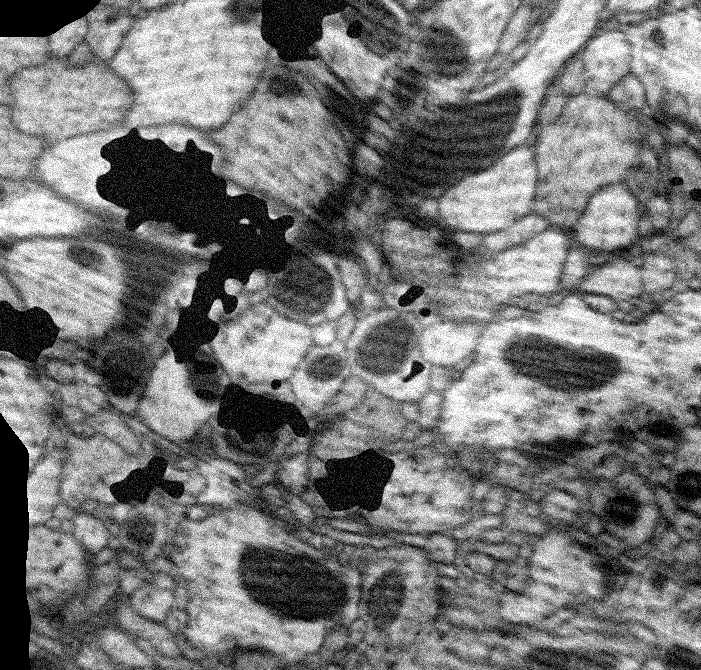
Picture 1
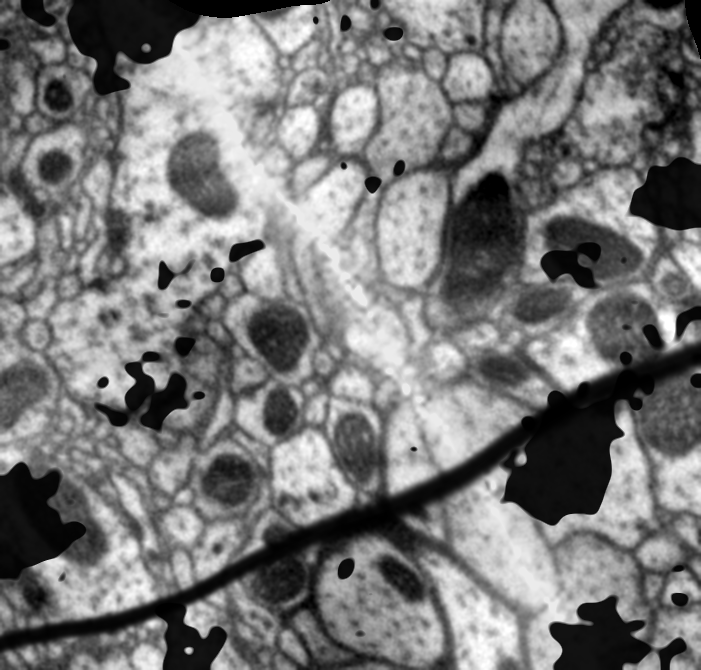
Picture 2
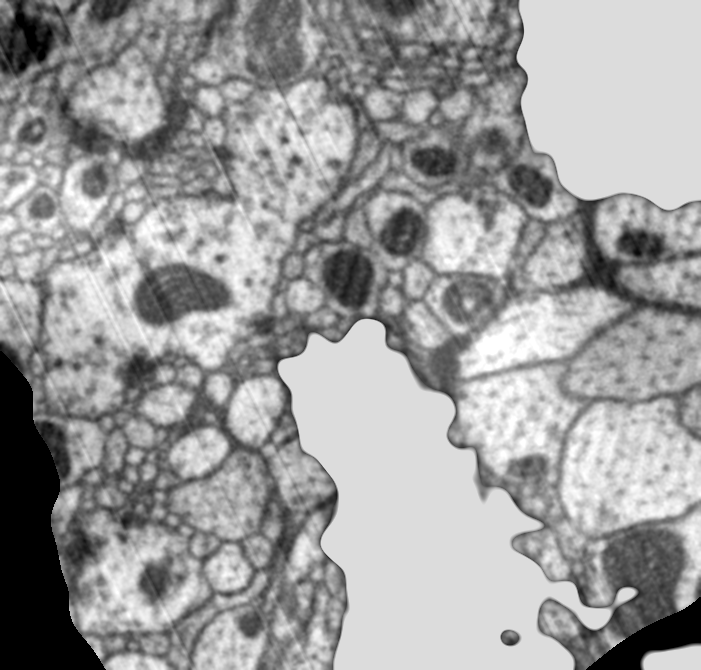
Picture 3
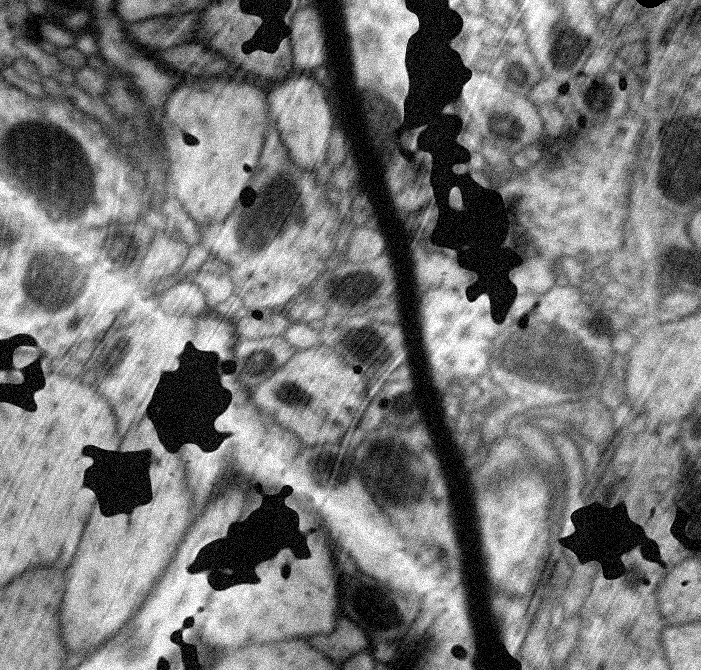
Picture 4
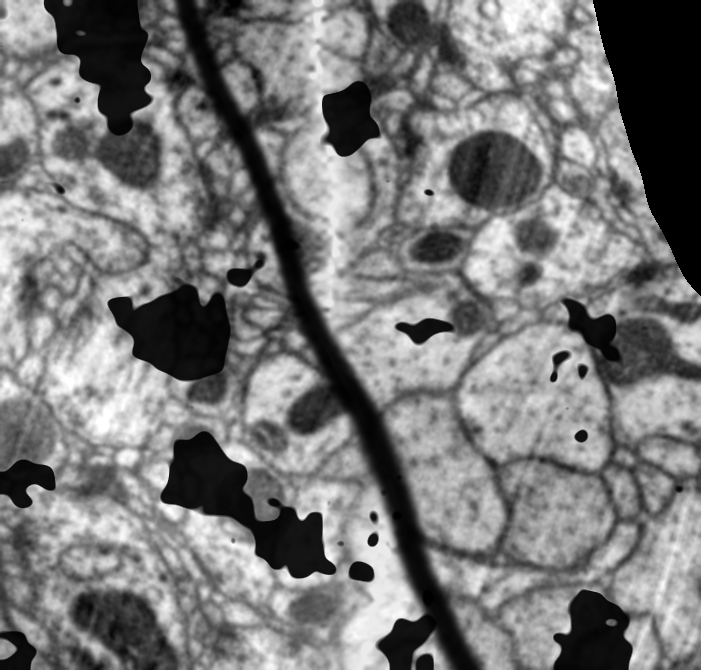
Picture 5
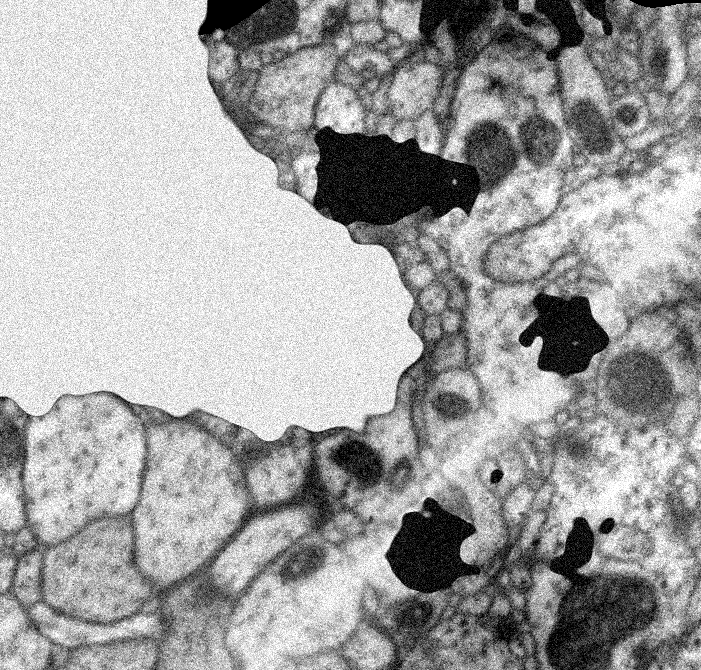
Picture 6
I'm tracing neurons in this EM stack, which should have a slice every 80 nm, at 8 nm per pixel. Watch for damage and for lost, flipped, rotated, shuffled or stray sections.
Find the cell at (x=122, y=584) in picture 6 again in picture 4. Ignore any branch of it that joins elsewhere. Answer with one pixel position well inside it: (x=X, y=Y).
(x=17, y=635)

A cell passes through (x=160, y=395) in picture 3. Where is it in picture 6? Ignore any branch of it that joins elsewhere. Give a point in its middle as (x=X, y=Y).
(x=414, y=87)

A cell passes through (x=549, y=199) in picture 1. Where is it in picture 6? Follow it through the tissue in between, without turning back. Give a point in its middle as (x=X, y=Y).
(x=285, y=92)

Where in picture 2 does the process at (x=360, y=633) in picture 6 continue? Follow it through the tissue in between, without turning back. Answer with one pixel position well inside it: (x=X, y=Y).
(x=326, y=651)

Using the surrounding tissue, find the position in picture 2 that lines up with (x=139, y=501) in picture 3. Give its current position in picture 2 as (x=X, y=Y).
(x=364, y=33)

